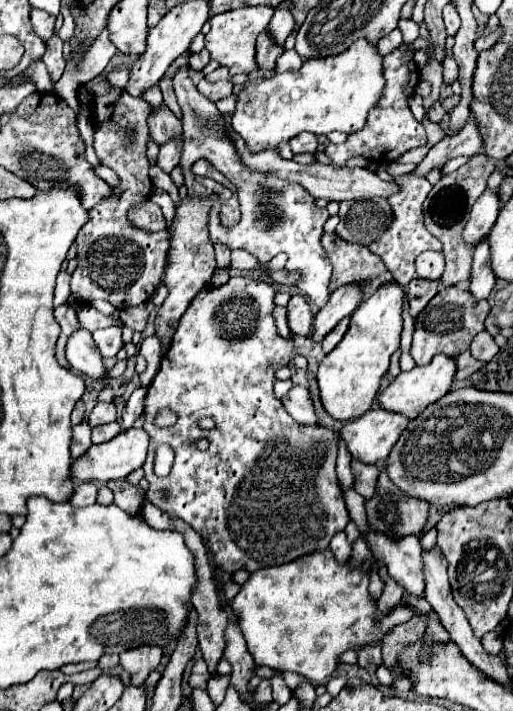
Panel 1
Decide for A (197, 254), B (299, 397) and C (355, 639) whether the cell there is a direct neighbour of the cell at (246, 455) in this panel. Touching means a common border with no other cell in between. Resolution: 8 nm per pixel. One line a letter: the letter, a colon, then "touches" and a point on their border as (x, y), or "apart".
A: touches (192, 301)
B: touches (292, 417)
C: touches (289, 561)

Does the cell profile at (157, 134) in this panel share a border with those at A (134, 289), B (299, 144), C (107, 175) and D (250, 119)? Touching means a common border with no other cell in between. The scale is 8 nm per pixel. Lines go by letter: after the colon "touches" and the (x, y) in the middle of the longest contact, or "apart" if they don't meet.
A: touches (147, 122)
B: apart
C: apart
D: apart

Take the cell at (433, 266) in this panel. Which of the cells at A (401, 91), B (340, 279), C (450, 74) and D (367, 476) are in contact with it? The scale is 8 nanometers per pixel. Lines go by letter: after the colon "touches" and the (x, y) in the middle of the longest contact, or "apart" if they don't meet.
A: apart
B: apart
C: apart
D: apart

